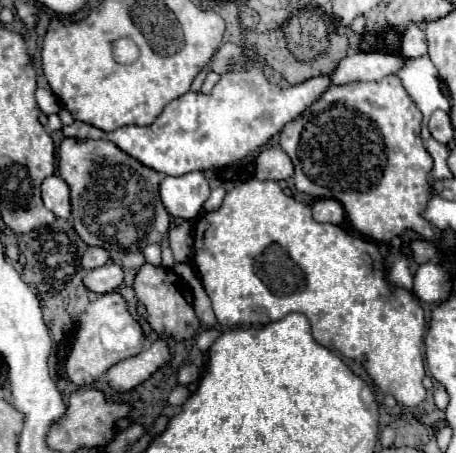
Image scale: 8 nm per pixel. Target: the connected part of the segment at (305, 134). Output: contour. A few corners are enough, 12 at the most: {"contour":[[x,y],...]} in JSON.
{"contour":[[395,74],[285,124],[295,188],[425,240],[433,160]]}

